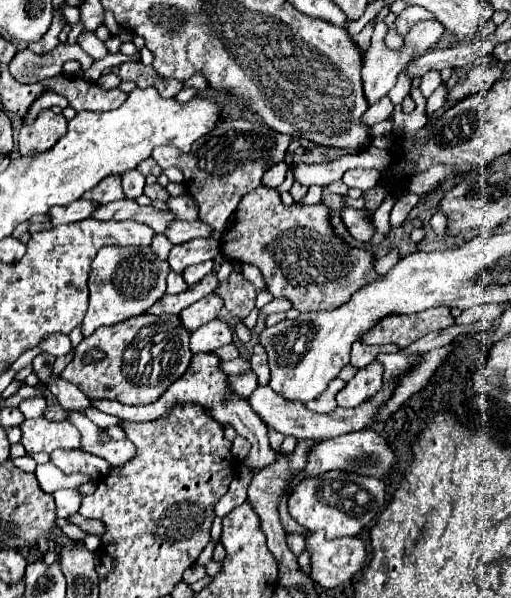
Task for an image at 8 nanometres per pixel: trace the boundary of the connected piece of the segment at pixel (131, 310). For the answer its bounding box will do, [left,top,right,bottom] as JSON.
[83,246,169,336]

